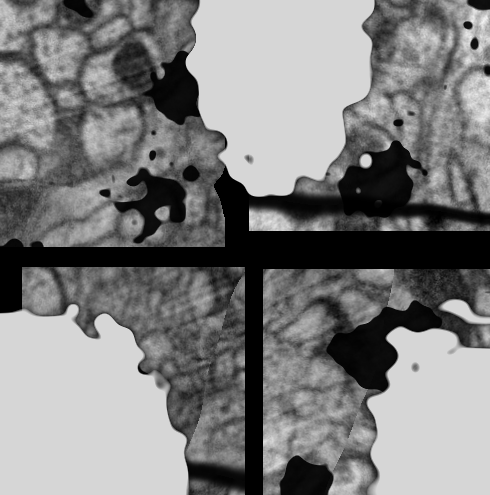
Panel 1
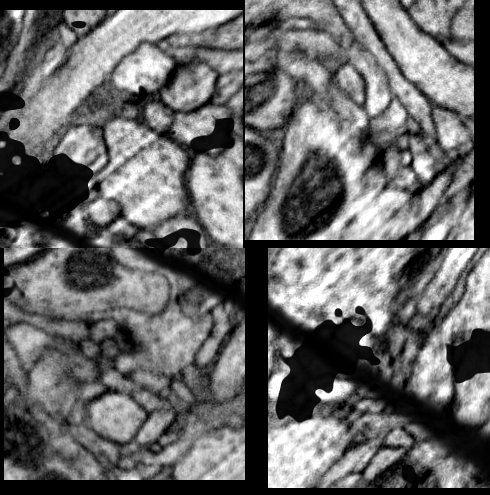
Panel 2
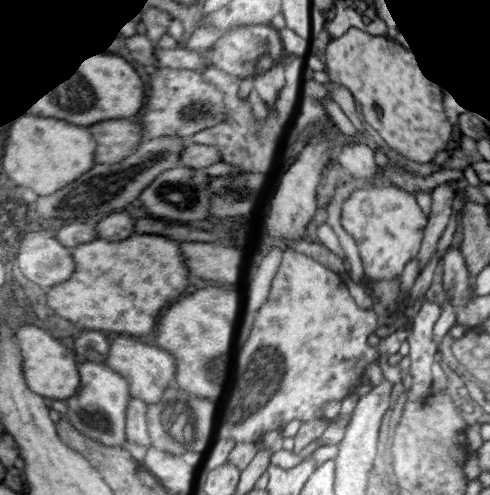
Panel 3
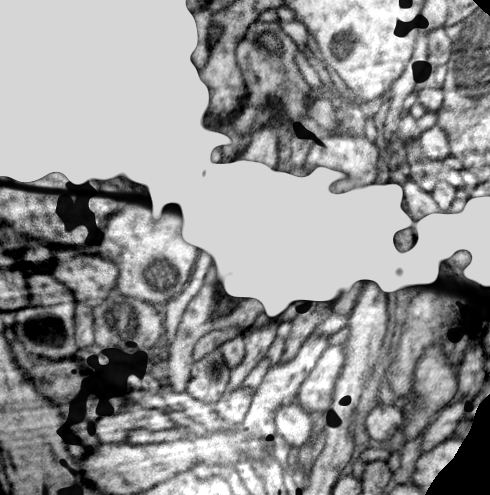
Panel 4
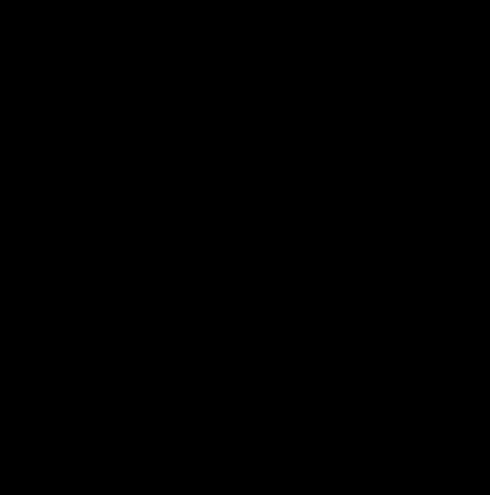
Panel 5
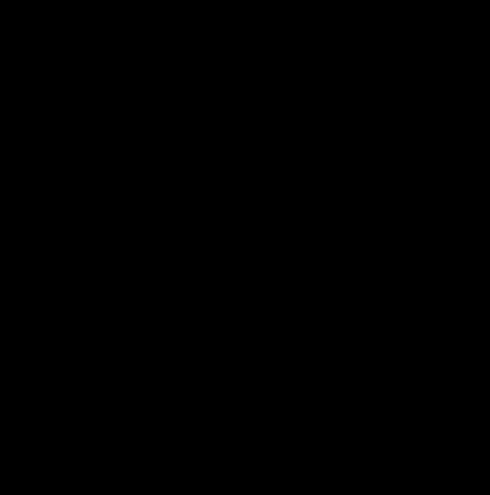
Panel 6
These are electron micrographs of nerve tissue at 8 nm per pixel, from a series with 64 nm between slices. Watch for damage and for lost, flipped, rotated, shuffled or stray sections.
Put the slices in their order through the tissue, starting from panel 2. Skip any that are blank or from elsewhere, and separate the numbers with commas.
2, 3, 4, 1

